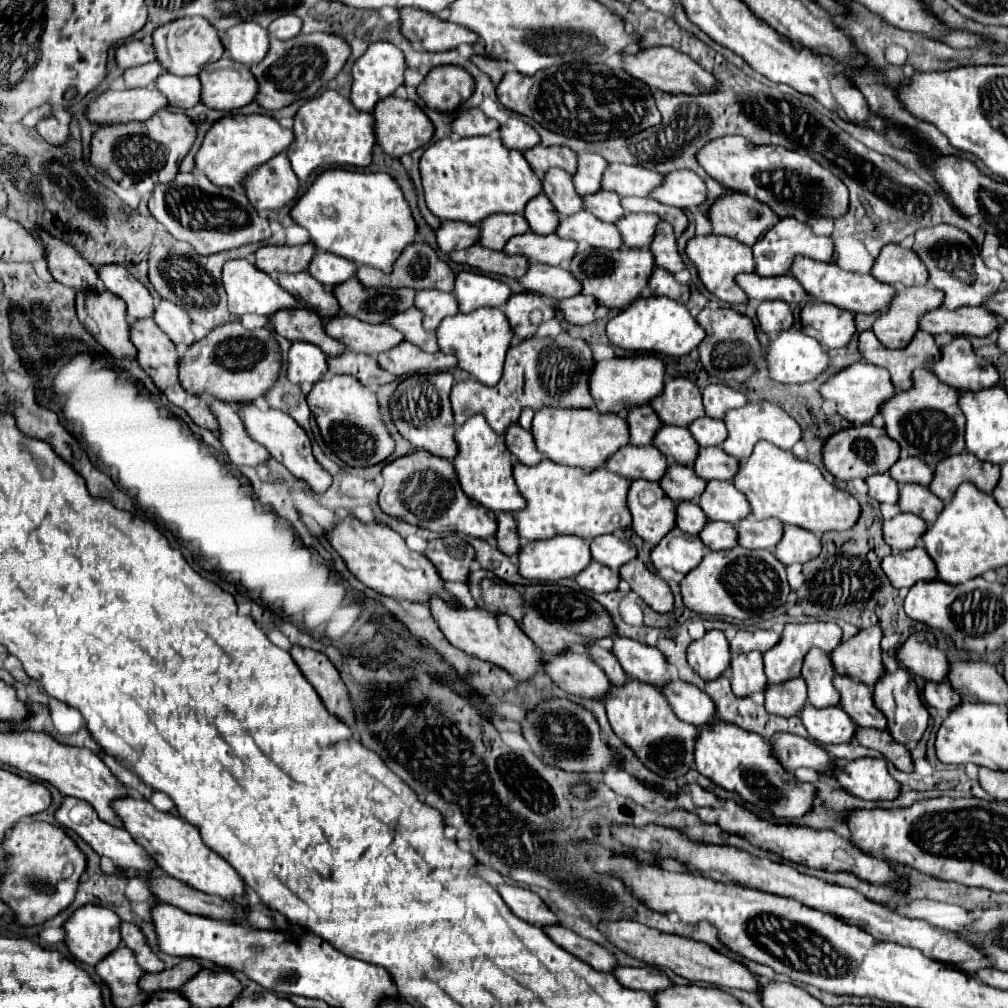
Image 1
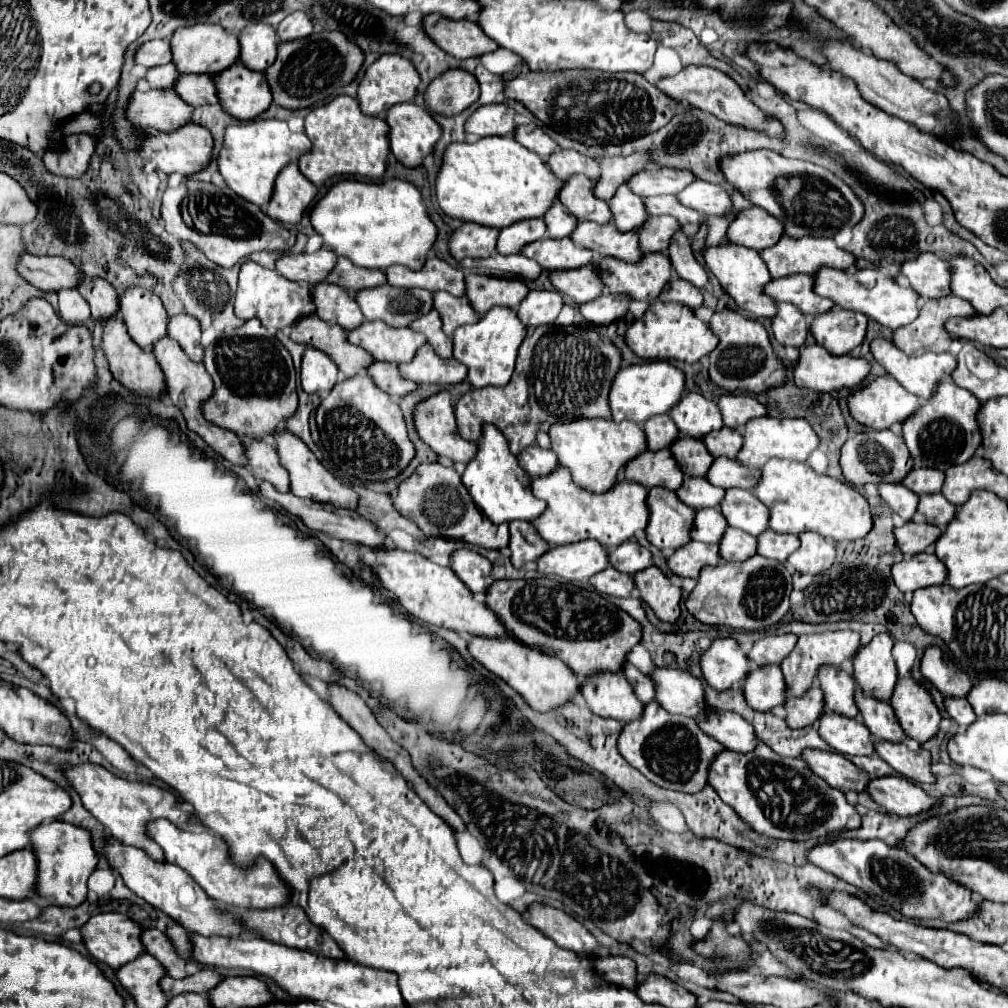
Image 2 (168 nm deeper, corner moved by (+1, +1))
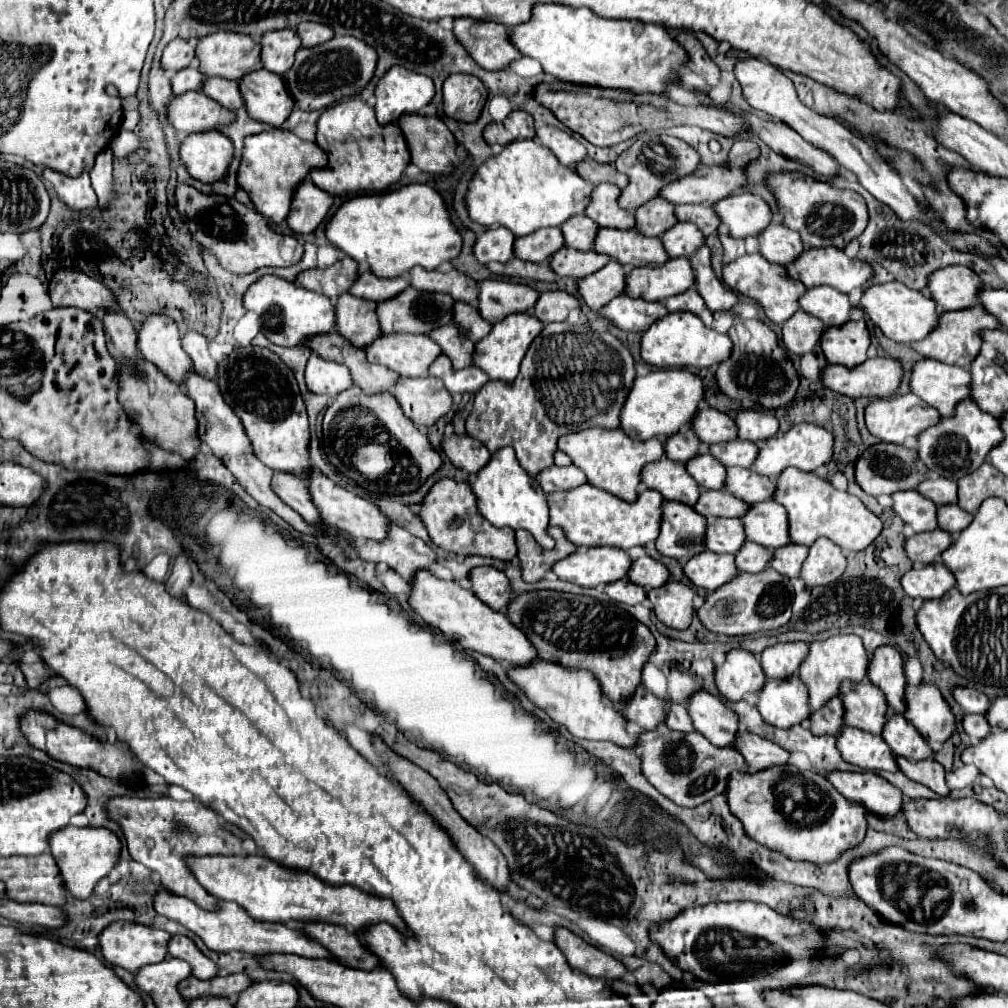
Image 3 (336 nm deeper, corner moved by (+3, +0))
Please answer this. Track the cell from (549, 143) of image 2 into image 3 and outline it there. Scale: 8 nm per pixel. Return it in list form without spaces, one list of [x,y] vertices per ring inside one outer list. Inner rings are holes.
[[[540,126],[540,128],[536,128],[534,138],[542,146],[552,150],[552,154],[556,154],[558,162],[564,162],[566,166],[574,168],[576,162],[586,158],[586,148],[580,142],[576,142],[572,136],[568,136],[564,130],[556,128],[556,126]]]

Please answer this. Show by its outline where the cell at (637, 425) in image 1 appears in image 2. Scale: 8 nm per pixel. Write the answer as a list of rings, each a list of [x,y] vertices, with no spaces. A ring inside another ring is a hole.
[[[668,415],[666,417],[654,417],[654,421],[646,421],[644,431],[648,437],[648,449],[652,449],[652,451],[668,449],[680,437],[676,423]]]

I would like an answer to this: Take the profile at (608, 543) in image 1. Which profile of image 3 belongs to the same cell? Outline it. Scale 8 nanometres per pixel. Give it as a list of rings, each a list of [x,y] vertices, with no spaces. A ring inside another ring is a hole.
[[[642,556],[632,560],[632,570],[628,570],[628,580],[632,580],[638,586],[654,588],[662,586],[668,580],[668,570],[664,568],[662,562],[650,556]]]

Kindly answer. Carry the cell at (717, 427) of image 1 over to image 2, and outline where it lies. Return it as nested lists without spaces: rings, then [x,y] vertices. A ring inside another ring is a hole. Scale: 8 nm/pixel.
[[[724,427],[718,433],[710,433],[710,437],[704,437],[704,443],[714,457],[724,455],[736,459],[736,453],[742,449],[742,435],[738,431]]]

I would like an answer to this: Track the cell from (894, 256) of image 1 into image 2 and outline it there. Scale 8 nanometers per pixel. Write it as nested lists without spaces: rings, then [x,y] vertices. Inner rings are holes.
[[[922,253],[916,259],[902,263],[902,275],[910,281],[910,287],[922,299],[940,299],[950,295],[950,273],[952,267],[948,261],[940,259],[934,253]]]

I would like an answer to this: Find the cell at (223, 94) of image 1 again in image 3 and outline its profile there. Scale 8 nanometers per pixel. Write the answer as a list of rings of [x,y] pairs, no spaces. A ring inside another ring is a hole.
[[[254,70],[252,74],[246,74],[240,80],[240,94],[244,94],[244,106],[246,106],[248,116],[258,122],[266,122],[274,128],[278,128],[290,116],[290,112],[294,108],[294,100],[286,92],[280,74],[274,74],[268,70]]]

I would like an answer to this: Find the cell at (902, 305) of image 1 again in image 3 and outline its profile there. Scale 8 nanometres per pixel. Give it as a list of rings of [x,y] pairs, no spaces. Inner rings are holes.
[[[972,306],[972,310],[954,310],[954,312],[944,312],[940,316],[940,322],[936,322],[936,330],[932,330],[932,334],[928,334],[928,338],[924,338],[924,342],[912,342],[910,346],[922,354],[924,358],[934,358],[946,364],[954,364],[954,366],[962,366],[966,368],[978,354],[980,350],[980,330],[986,328],[998,328],[998,320],[988,314],[982,306]]]

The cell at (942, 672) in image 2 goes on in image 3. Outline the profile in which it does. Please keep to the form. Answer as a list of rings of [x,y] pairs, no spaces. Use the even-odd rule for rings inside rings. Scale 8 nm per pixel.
[[[956,686],[956,688],[952,688],[952,696],[960,704],[960,708],[970,714],[986,714],[986,710],[990,706],[990,700],[986,698],[986,694],[978,692],[974,688]]]

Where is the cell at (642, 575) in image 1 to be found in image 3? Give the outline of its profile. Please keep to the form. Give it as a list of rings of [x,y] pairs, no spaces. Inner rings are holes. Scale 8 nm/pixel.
[[[668,580],[664,586],[648,590],[648,600],[654,606],[656,618],[662,624],[678,630],[686,630],[690,626],[694,612],[694,596],[696,592],[692,588],[676,580]]]

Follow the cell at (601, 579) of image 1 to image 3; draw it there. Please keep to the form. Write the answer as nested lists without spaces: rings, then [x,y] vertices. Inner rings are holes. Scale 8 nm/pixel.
[[[622,578],[620,582],[610,582],[606,588],[606,594],[616,600],[616,602],[624,602],[624,604],[640,604],[644,598],[646,598],[646,590],[642,586],[636,586],[632,584],[630,580]]]

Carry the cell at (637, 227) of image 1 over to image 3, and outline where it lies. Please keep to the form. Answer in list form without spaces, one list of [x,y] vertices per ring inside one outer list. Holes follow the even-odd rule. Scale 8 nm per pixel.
[[[678,222],[676,226],[672,226],[672,230],[666,230],[660,240],[664,242],[666,254],[670,258],[676,256],[688,256],[692,254],[700,244],[704,244],[704,236],[702,232],[690,224],[690,222]]]

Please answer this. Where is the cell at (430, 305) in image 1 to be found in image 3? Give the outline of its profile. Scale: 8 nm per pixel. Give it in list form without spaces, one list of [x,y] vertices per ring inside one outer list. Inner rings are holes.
[[[456,302],[456,310],[454,310],[454,316],[452,316],[452,324],[462,332],[466,334],[468,338],[472,338],[472,342],[484,338],[492,324],[486,322],[480,314],[478,314],[478,308],[470,306],[470,304],[464,304],[464,302]]]

